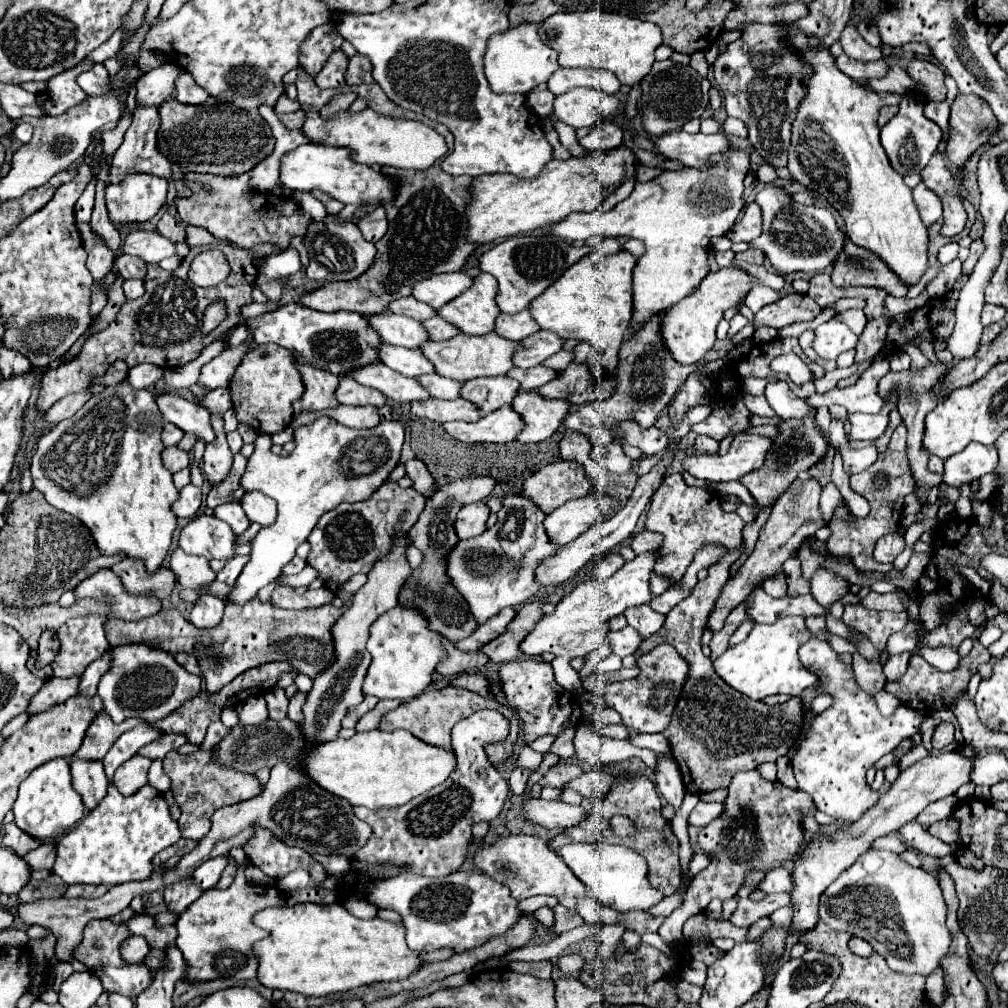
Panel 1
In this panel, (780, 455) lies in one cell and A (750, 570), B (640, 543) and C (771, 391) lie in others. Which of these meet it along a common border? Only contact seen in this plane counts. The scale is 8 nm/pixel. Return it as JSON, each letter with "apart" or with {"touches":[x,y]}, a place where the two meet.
{"A":{"touches":[784,491]},"B":"apart","C":{"touches":[792,418]}}

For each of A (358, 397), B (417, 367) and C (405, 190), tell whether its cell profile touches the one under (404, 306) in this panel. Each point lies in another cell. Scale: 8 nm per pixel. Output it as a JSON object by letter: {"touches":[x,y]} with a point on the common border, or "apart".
{"A":"apart","B":"apart","C":{"touches":[397,299]}}

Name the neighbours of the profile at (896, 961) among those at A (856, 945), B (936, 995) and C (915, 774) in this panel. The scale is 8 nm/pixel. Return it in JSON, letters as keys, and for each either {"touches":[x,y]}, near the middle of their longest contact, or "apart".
{"A":{"touches":[866,941]},"B":{"touches":[934,972]},"C":{"touches":[854,862]}}

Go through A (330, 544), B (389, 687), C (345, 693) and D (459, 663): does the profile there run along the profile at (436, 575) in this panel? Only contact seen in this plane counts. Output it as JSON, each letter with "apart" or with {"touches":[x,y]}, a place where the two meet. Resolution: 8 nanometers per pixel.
{"A":{"touches":[421,511]},"B":{"touches":[424,615]},"C":{"touches":[406,584]},"D":{"touches":[449,641]}}

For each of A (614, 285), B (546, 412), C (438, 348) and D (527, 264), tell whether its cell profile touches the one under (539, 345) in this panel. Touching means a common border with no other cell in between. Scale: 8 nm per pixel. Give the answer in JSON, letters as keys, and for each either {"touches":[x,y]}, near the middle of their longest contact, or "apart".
{"A":{"touches":[554,333]},"B":"apart","C":{"touches":[515,353]},"D":"apart"}

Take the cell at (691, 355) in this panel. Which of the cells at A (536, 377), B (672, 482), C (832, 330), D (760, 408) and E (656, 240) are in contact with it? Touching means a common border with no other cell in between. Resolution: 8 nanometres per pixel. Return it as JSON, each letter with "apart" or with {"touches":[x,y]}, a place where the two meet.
{"A":"apart","B":"apart","C":"apart","D":"apart","E":{"touches":[690,292]}}

